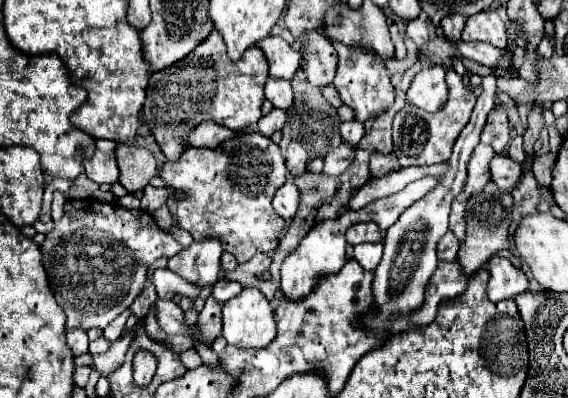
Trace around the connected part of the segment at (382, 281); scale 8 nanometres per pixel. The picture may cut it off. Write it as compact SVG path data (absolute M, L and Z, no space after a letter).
M494 75L482 77L482 93L478 97L478 103L472 111L468 125L464 127L458 141L454 143L454 153L448 161L450 167L442 175L440 185L434 191L430 191L424 199L420 199L420 203L414 203L412 207L408 207L400 215L400 219L386 231L384 255L382 255L380 265L374 271L374 281L372 281L374 309L362 315L362 321L366 323L368 331L386 333L392 321L396 321L398 317L408 317L424 305L426 283L438 265L436 245L448 231L450 201L460 193L460 187L464 187L464 167L468 165L468 159L474 147L480 143L480 131L486 123L488 111L492 111L494 107L494 95L496 95L496 77Z

